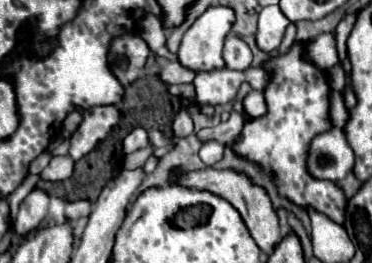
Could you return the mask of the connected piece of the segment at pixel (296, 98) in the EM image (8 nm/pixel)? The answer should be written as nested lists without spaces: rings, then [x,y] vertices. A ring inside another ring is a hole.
[[[295,43],[289,53],[269,59],[265,65],[271,71],[271,81],[265,87],[267,115],[245,123],[243,141],[233,144],[235,153],[253,159],[271,173],[279,173],[283,181],[283,195],[293,199],[297,205],[315,207],[319,213],[325,213],[335,223],[343,223],[345,197],[343,191],[333,181],[313,179],[305,171],[305,155],[309,141],[331,127],[329,121],[329,81],[327,73],[319,71],[315,65],[303,59],[301,43]]]

